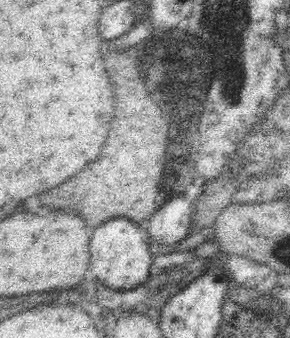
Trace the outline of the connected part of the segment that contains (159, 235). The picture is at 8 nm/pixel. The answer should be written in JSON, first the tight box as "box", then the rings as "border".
{"box":[146,194,194,246],"border":[[[186,194],[166,202],[158,212],[154,212],[146,228],[151,242],[163,246],[184,240],[192,231],[193,208],[194,203],[187,200]]]}

